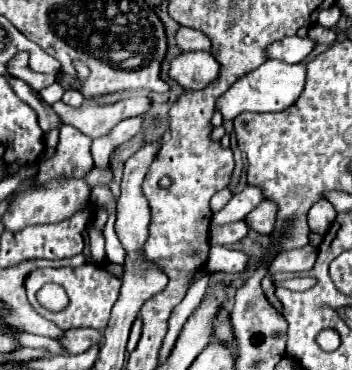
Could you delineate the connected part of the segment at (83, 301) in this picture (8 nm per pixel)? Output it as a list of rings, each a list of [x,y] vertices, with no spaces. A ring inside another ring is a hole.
[[[84,263],[84,267],[62,267],[62,269],[36,269],[28,275],[26,279],[26,293],[28,293],[28,301],[30,305],[46,319],[54,321],[58,327],[62,327],[64,331],[68,329],[78,329],[78,327],[92,327],[92,329],[106,329],[108,319],[110,319],[110,309],[118,299],[118,291],[120,291],[120,277],[110,275],[110,271],[106,271],[104,267],[100,267],[98,263]],[[46,283],[60,283],[64,285],[70,303],[66,309],[52,313],[46,307],[42,307],[36,299],[36,293],[42,285]]]

